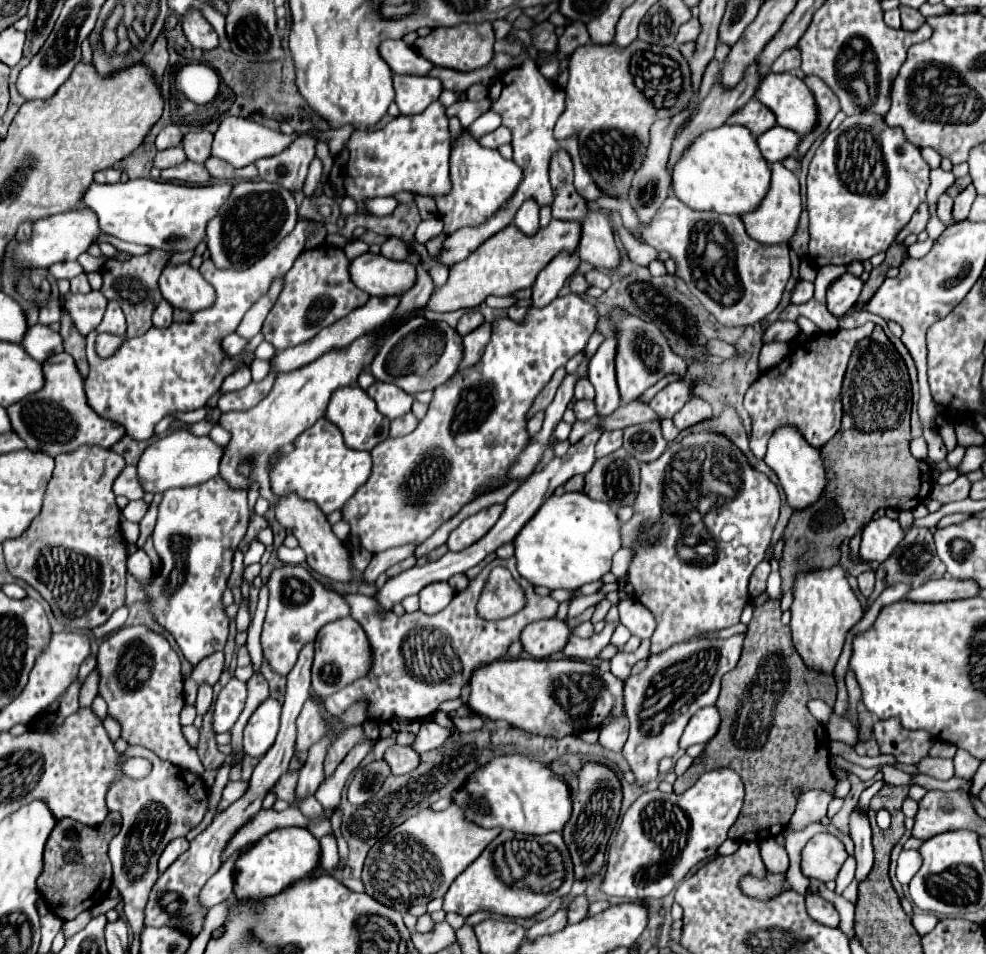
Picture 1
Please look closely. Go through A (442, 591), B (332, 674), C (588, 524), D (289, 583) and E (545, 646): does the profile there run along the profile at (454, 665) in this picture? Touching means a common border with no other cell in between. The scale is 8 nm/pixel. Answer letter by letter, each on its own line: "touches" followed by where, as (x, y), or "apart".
A: touches (438, 611)
B: touches (370, 655)
C: touches (520, 574)
D: touches (344, 601)
E: touches (531, 623)

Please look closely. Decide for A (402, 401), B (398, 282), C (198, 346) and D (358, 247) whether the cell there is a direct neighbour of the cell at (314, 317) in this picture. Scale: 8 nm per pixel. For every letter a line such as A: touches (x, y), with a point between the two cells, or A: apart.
A: apart
B: touches (355, 283)
C: touches (293, 263)
D: touches (345, 254)

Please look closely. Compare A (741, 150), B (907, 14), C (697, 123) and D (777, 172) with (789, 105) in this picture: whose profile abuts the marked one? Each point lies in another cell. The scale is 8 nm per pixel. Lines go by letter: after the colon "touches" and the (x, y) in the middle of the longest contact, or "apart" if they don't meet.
A: apart
B: apart
C: touches (757, 86)
D: apart

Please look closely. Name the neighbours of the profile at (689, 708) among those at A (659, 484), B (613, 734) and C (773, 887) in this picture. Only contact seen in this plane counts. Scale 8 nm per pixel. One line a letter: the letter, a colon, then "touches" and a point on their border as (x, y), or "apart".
A: touches (674, 644)
B: touches (627, 730)
C: apart

